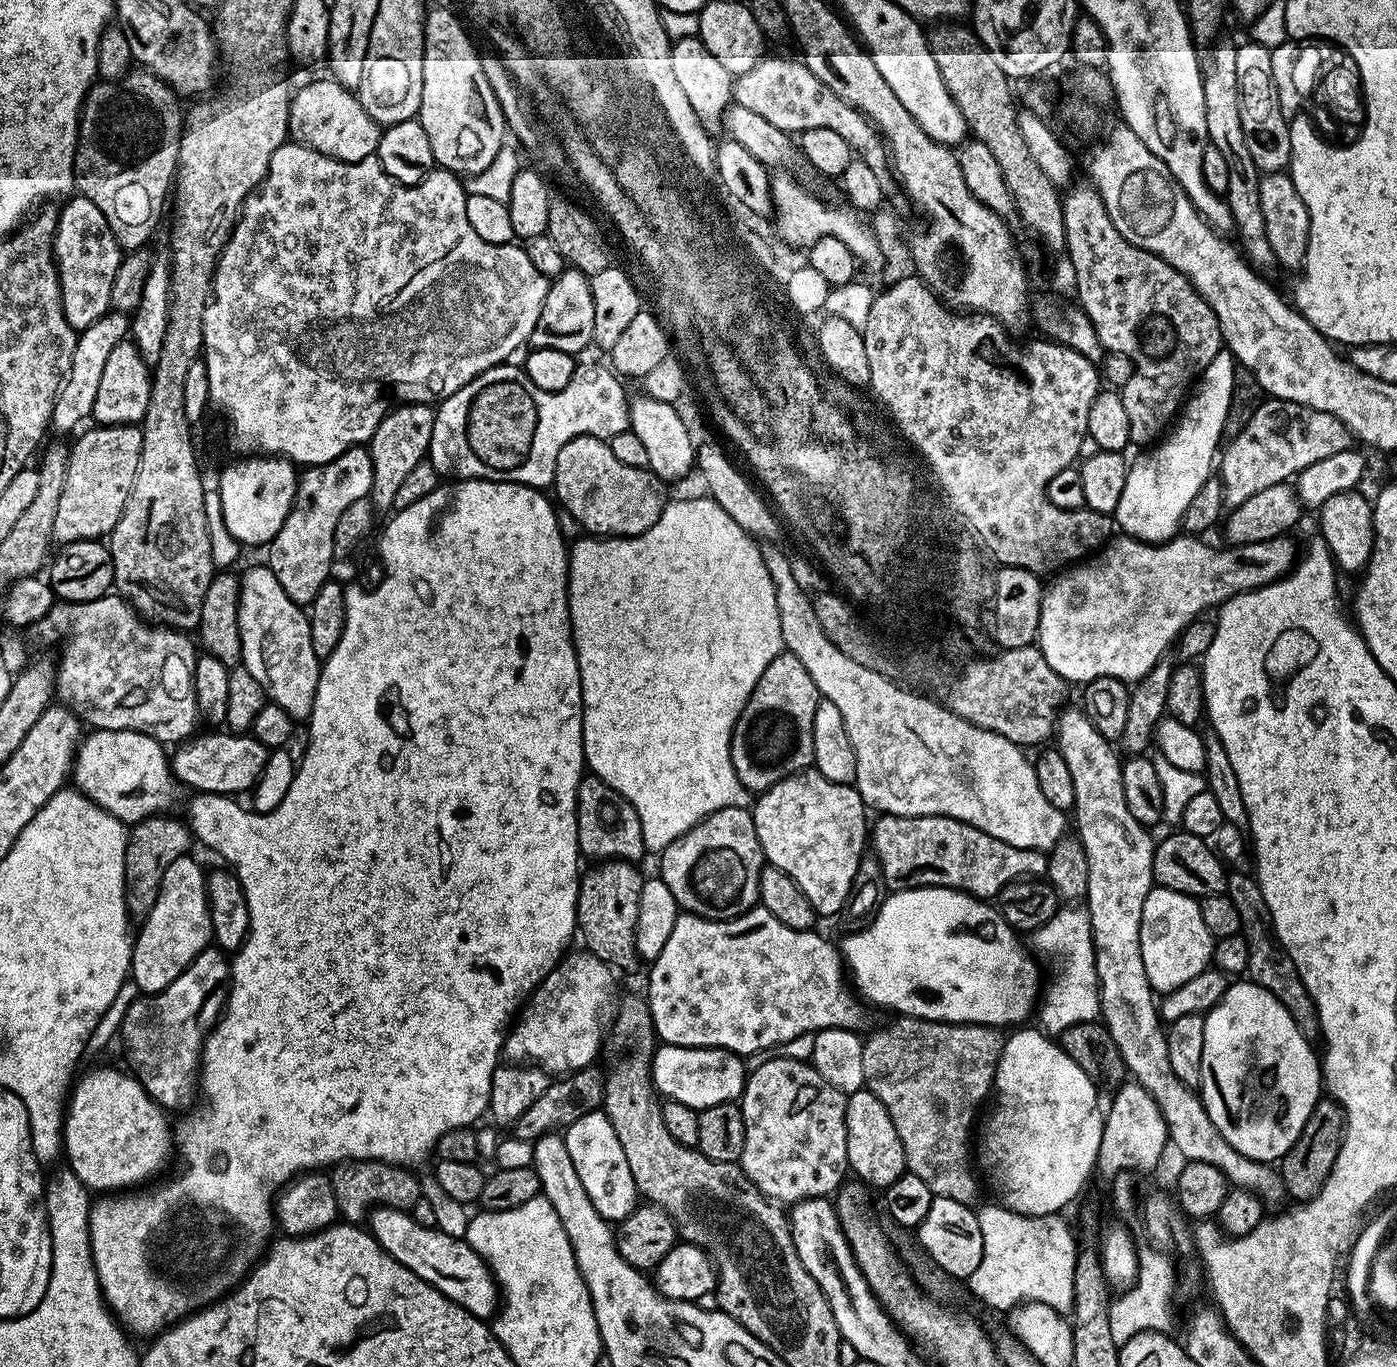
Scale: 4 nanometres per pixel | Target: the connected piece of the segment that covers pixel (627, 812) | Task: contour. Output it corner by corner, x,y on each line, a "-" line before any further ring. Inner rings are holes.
581,779
576,791
576,825
580,831
580,851
585,857
604,856
600,858
623,858
636,862
640,855
645,855
639,814
604,780

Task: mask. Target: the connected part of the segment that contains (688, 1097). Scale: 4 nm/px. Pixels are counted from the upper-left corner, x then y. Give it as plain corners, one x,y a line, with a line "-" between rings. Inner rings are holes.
662,1044
659,1047
650,1058
652,1083
659,1095
696,1112
737,1101
743,1095
746,1067
737,1053
722,1048
682,1047
679,1044

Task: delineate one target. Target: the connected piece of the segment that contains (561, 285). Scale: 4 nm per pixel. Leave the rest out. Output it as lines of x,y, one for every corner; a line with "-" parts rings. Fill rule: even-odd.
569,267
549,283
536,328
530,334
528,344
532,348
557,348
563,352
580,354
587,344
593,343
594,294
589,277
578,269

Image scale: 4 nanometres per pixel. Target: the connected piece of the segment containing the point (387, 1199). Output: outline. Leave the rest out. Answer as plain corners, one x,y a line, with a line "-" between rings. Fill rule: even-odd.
345,1160
331,1169
332,1193
337,1213
347,1223
359,1225
360,1219
383,1206
411,1210
422,1193
420,1180
412,1177
407,1167
398,1164
385,1164
383,1160

